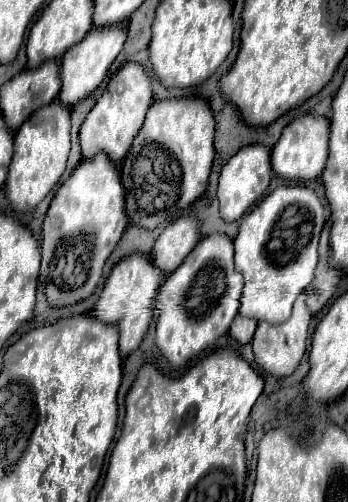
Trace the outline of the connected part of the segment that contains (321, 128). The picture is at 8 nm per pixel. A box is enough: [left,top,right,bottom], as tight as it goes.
[271,114,329,180]

